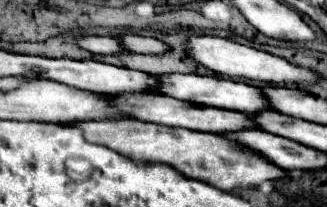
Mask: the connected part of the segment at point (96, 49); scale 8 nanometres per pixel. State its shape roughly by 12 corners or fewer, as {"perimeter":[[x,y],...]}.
{"perimeter":[[78,37],[80,49],[90,53],[120,53],[114,37]]}

